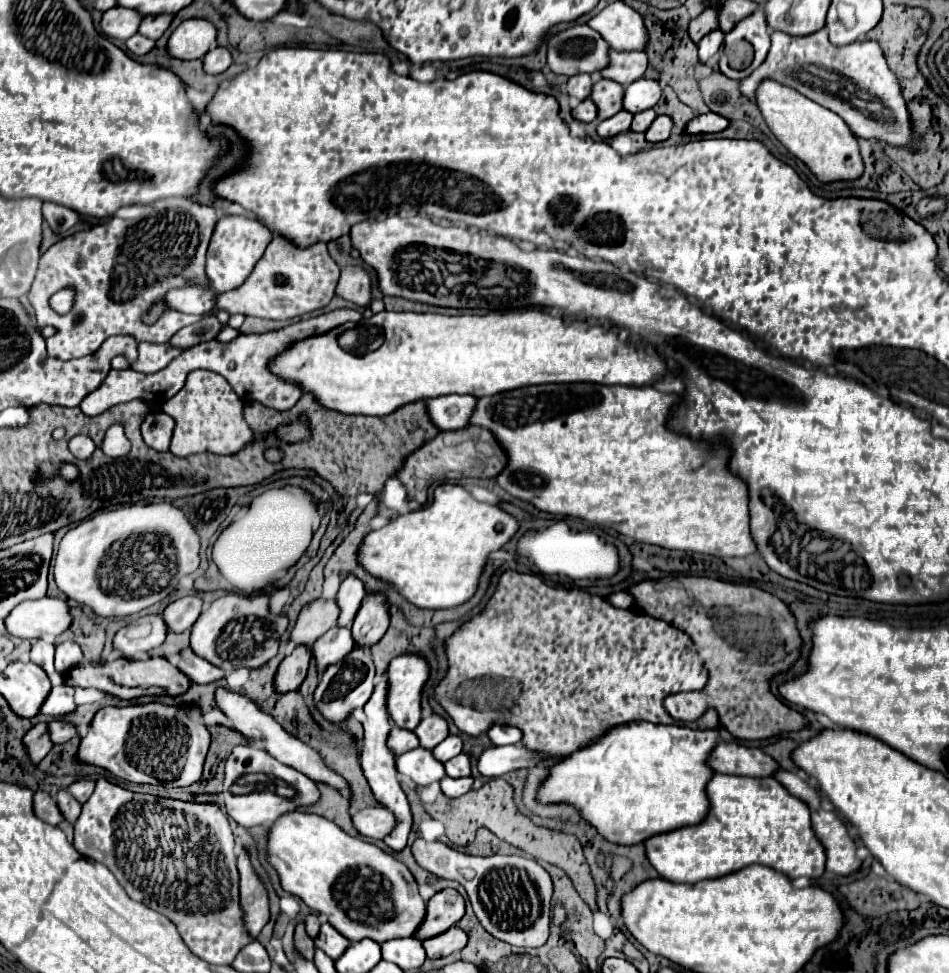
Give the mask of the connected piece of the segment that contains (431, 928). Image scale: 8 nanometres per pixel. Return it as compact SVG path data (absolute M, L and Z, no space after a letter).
M452 888L434 894L426 906L428 912L424 916L424 922L420 930L416 930L414 934L418 940L426 940L446 932L452 924L456 924L464 916L464 898Z

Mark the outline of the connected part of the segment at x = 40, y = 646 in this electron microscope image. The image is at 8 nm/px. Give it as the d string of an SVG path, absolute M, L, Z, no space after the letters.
M38 640L32 650L30 650L30 662L38 664L46 674L48 678L52 680L52 684L62 684L62 676L56 674L54 670L54 644L52 642L46 642L46 640Z

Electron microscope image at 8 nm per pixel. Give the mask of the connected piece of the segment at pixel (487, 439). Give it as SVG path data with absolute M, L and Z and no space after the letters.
M468 426L468 428L456 430L456 432L440 432L436 436L436 440L430 440L430 442L422 444L418 450L414 450L406 458L404 466L398 470L396 476L402 480L402 484L408 486L410 498L418 500L418 504L424 504L426 498L428 498L426 496L428 488L418 488L418 492L416 492L416 484L420 480L424 482L424 486L430 486L434 480L436 482L440 482L440 480L458 480L458 478L464 478L464 476L494 478L506 466L504 458L506 458L504 452L494 442L494 438L488 430L482 430L480 426Z

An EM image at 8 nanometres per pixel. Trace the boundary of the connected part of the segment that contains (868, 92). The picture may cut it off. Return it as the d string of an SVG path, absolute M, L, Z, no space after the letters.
M822 28L810 36L788 36L784 32L772 32L772 48L766 60L742 80L742 94L750 100L760 78L774 78L786 86L796 88L820 106L836 112L850 130L860 138L876 138L896 146L906 146L910 140L910 118L900 94L896 76L890 72L880 46L872 40L854 42L836 48L828 40L828 30Z

